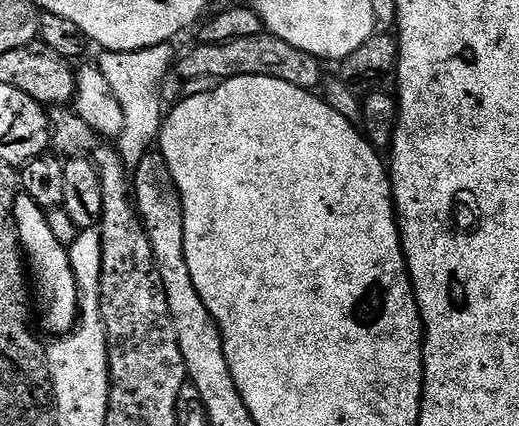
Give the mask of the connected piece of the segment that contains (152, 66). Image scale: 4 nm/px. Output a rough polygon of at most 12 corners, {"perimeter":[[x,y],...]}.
{"perimeter":[[172,44],[99,62],[123,131],[115,148],[136,169],[160,138],[161,84]]}

